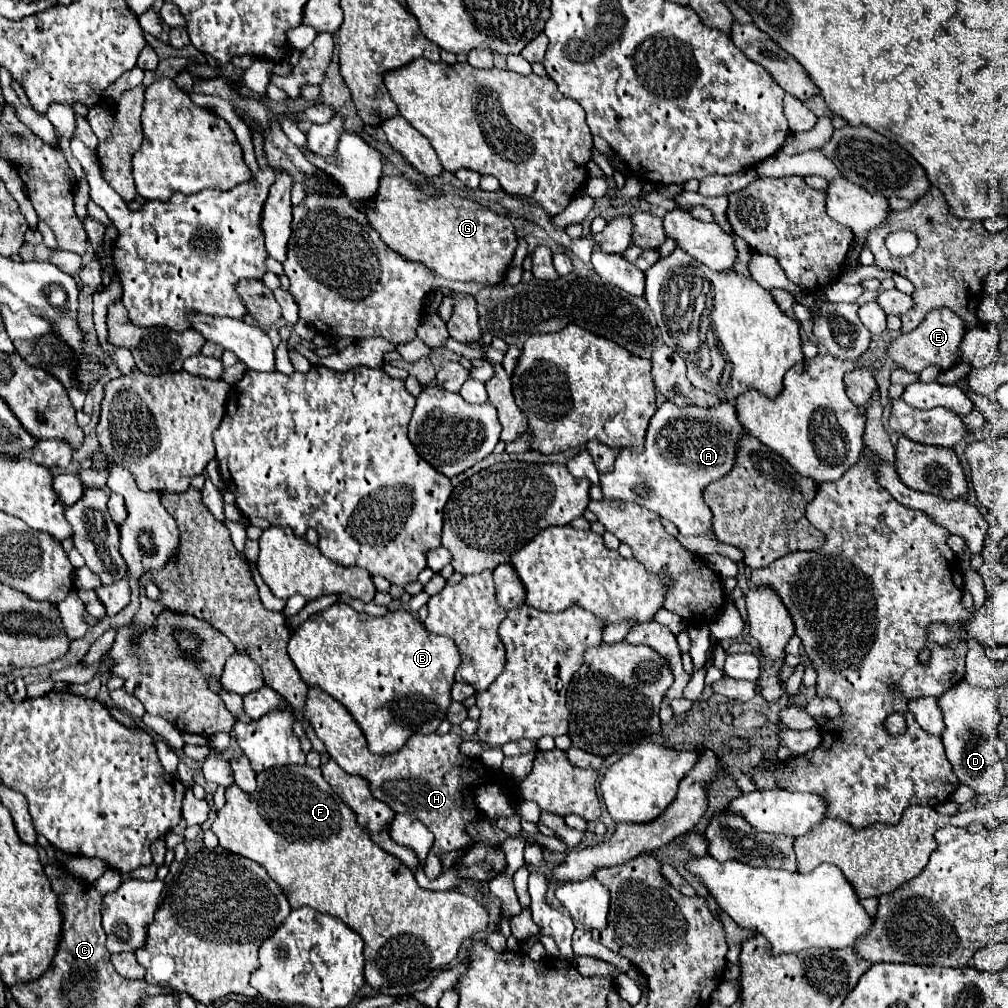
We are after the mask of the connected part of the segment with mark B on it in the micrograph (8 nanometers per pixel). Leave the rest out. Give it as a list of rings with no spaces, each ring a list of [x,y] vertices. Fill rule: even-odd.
[[[341,601],[301,623],[291,635],[287,651],[307,685],[323,687],[323,691],[335,697],[353,715],[367,739],[369,751],[377,755],[397,753],[413,733],[435,733],[445,719],[445,711],[451,703],[449,689],[461,665],[461,655],[453,639],[427,633],[425,625],[409,611],[397,609],[383,617],[371,617],[357,613]]]

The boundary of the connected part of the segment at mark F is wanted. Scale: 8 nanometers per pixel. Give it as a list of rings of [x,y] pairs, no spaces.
[[[307,765],[273,767],[257,775],[257,789],[253,795],[231,785],[225,791],[225,797],[227,803],[211,825],[219,845],[259,863],[271,879],[281,885],[293,909],[309,905],[319,913],[341,919],[347,927],[357,931],[365,941],[365,979],[371,987],[413,985],[433,969],[451,963],[465,939],[477,931],[485,931],[487,911],[483,905],[459,891],[421,889],[409,867],[371,843],[369,831],[357,827],[353,811],[337,799],[337,793],[323,779],[321,769],[311,769]]]

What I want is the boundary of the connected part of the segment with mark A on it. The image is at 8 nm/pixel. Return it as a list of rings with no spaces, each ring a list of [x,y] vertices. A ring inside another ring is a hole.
[[[665,401],[651,417],[643,453],[621,449],[611,473],[601,473],[601,489],[607,499],[637,503],[671,521],[681,535],[713,535],[713,513],[703,501],[703,489],[723,479],[735,463],[737,441],[747,431],[729,401],[715,407],[679,407]]]

